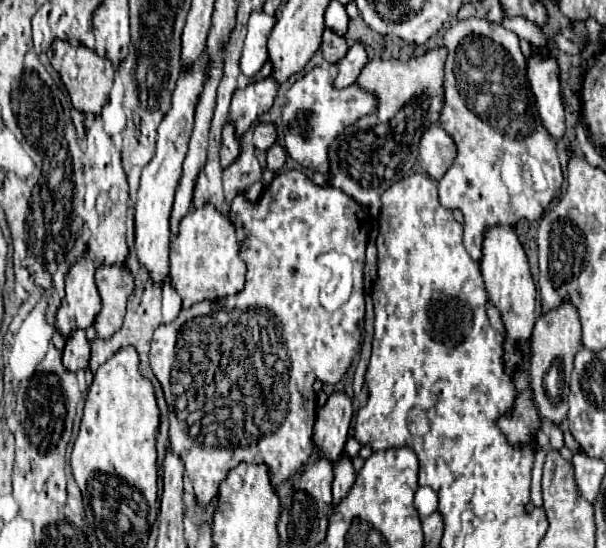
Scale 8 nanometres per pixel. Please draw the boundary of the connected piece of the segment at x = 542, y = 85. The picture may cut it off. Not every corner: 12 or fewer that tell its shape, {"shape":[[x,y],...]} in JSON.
{"shape":[[555,59],[527,61],[537,111],[547,133],[565,135]]}

